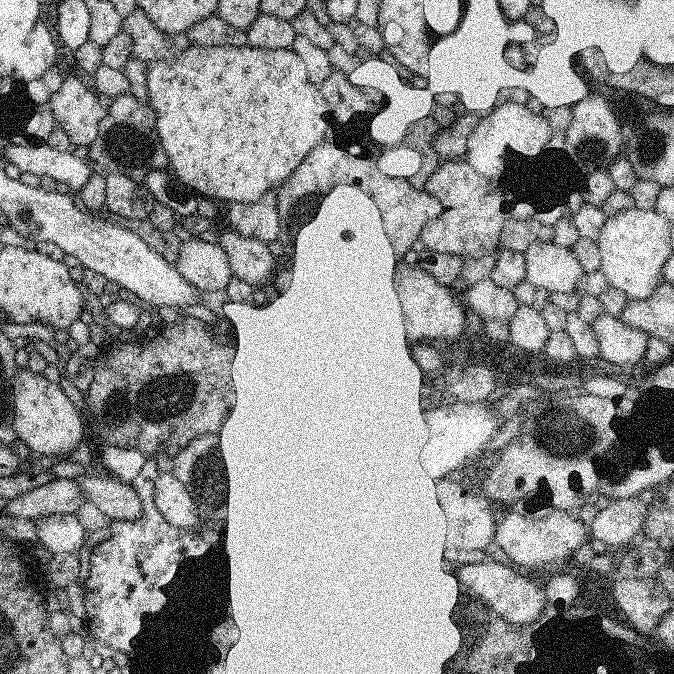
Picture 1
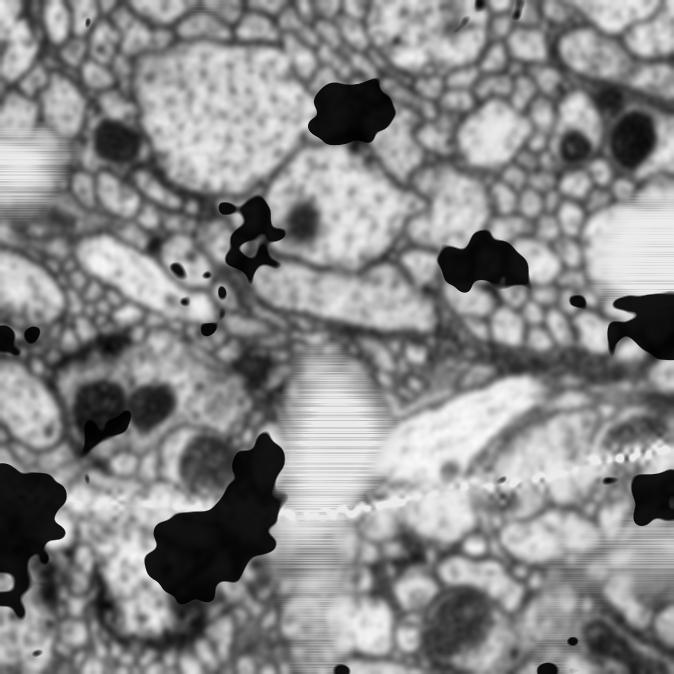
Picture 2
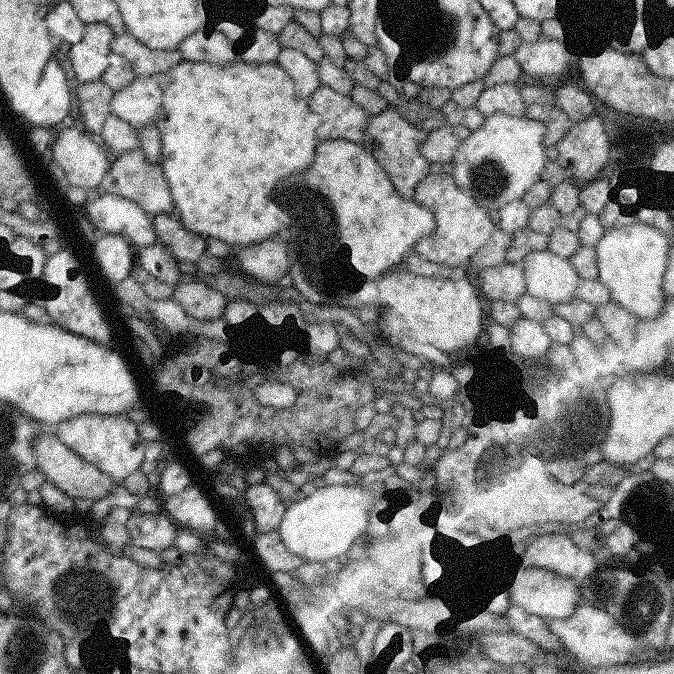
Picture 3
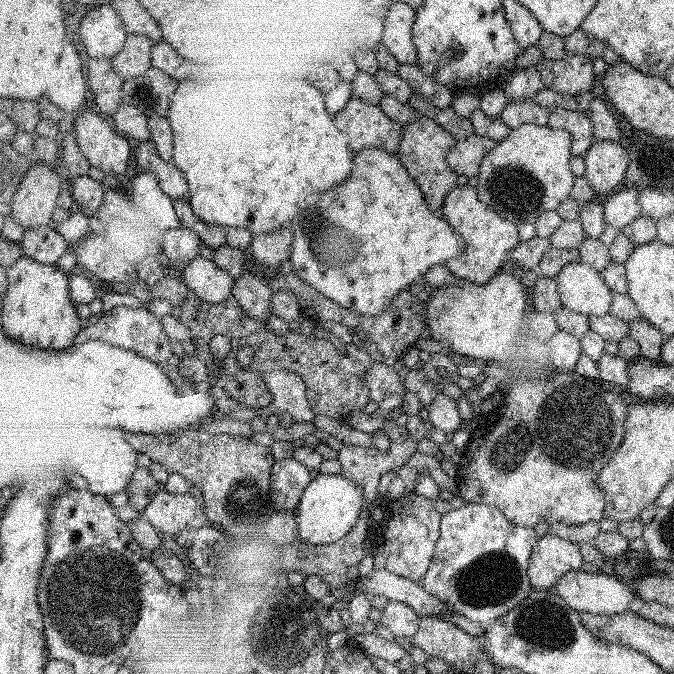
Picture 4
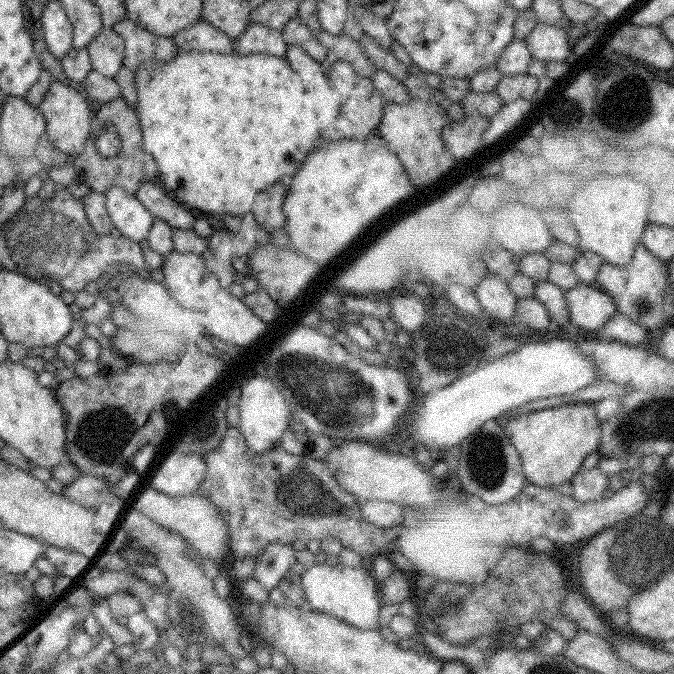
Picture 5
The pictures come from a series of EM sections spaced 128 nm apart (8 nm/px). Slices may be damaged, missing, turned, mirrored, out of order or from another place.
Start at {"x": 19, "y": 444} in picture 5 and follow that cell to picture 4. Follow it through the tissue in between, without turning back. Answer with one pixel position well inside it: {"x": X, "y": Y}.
{"x": 107, "y": 460}

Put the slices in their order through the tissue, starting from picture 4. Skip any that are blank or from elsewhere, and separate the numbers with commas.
4, 3, 1, 2, 5

